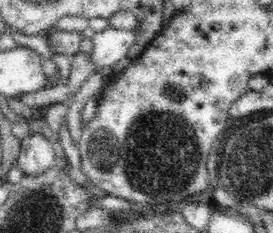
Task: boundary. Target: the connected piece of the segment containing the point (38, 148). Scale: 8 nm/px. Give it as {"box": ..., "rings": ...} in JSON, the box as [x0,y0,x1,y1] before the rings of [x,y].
{"box":[16,133,56,175],"rings":[[[40,133],[21,140],[21,150],[16,160],[24,175],[39,174],[56,165],[52,143]]]}

